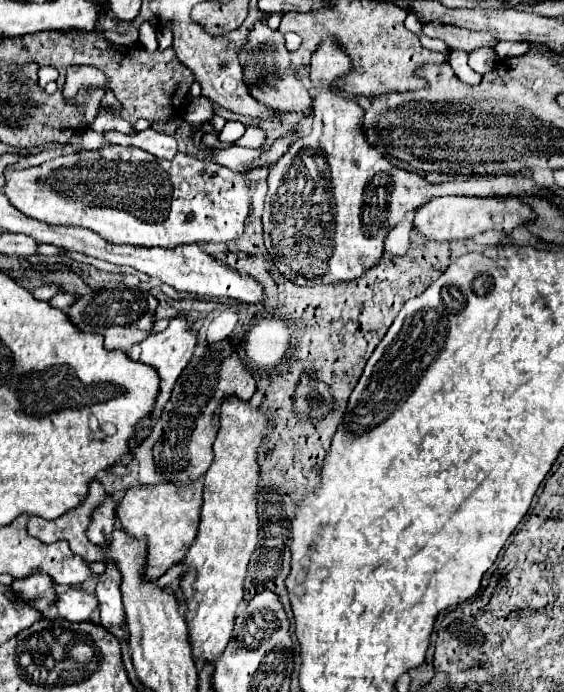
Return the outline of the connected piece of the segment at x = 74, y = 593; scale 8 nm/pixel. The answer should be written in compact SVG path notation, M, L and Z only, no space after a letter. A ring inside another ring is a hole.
M68 588L66 592L56 596L54 606L58 608L60 618L68 622L86 622L90 620L90 614L98 608L98 600L94 594L88 594L76 588Z

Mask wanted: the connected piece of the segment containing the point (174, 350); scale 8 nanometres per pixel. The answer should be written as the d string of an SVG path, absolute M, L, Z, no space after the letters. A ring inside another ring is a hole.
M174 318L174 320L170 320L170 324L168 324L168 328L166 328L164 332L154 334L154 336L148 336L148 338L142 342L140 362L146 364L146 366L152 366L152 368L158 372L158 376L160 376L160 392L158 392L158 398L156 398L156 402L154 402L154 408L152 408L150 416L138 422L138 428L136 428L134 436L128 440L128 448L130 448L130 454L128 454L128 456L130 456L130 460L136 456L138 446L150 436L150 432L152 432L156 420L160 418L160 412L162 412L164 404L166 404L168 398L170 398L170 392L172 392L172 386L174 386L176 378L180 376L180 372L184 370L184 366L186 366L186 364L190 362L190 358L192 358L194 346L196 346L196 334L190 332L190 324L188 324L184 318Z

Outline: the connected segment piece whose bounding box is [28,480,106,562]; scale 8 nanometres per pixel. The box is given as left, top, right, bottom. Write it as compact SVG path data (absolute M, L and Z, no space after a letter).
M90 480L86 500L78 504L78 508L72 508L70 512L66 512L66 516L60 516L58 520L38 520L36 516L30 516L28 534L44 544L66 540L72 552L82 556L86 562L102 562L98 548L94 548L94 544L86 540L86 524L90 524L90 512L94 510L94 504L98 504L98 500L102 498L106 498L102 484L98 480Z

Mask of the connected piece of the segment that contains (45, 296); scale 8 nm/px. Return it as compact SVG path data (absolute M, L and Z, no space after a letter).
M46 284L46 286L38 288L38 290L34 290L32 294L36 300L44 300L44 302L48 302L56 292L60 292L58 286L54 286L54 284Z

